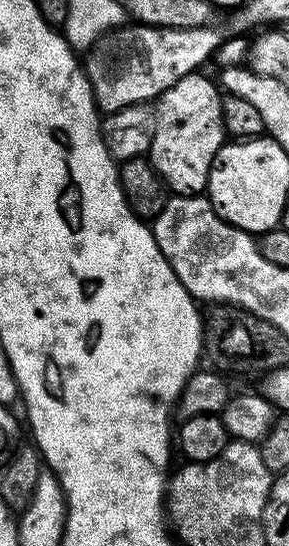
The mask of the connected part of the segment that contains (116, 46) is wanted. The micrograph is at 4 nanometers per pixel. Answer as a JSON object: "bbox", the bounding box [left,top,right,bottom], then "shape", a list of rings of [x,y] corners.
{"bbox":[84,25,223,115],"shape":[[[139,25],[138,30],[118,28],[100,37],[96,45],[85,55],[84,69],[90,80],[90,87],[94,93],[94,100],[103,115],[114,114],[129,106],[141,106],[157,99],[176,80],[195,73],[207,61],[213,59],[214,51],[222,43],[223,31],[213,30],[213,25],[193,26],[192,28],[172,28],[167,30],[161,26]]]}

